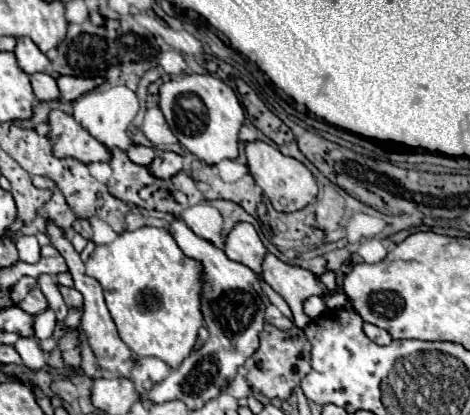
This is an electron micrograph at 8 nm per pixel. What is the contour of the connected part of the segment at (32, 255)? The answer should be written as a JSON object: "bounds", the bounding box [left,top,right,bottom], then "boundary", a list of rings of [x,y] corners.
{"bounds":[16,237,38,263],"boundary":[[[20,237],[16,241],[18,257],[24,263],[36,263],[38,261],[38,239],[36,237]]]}

